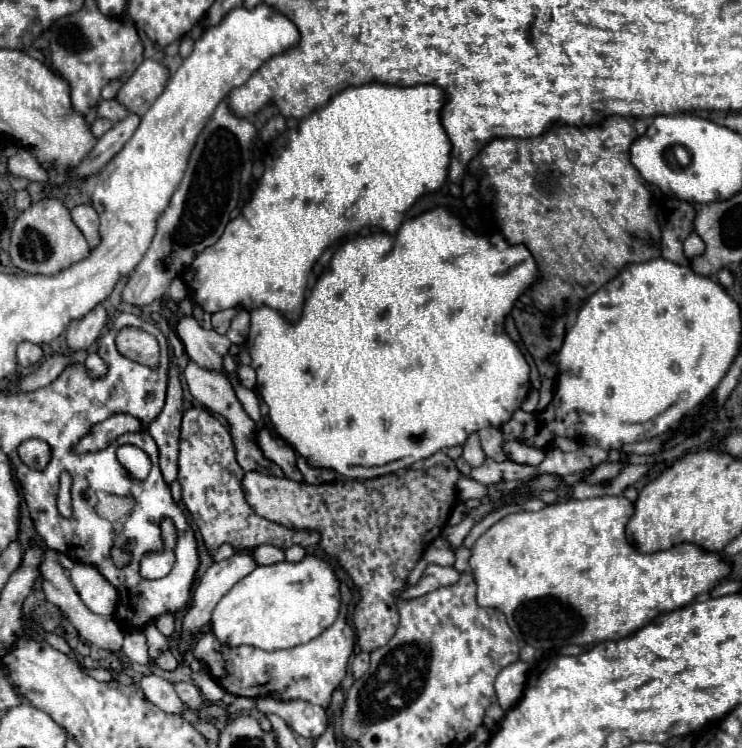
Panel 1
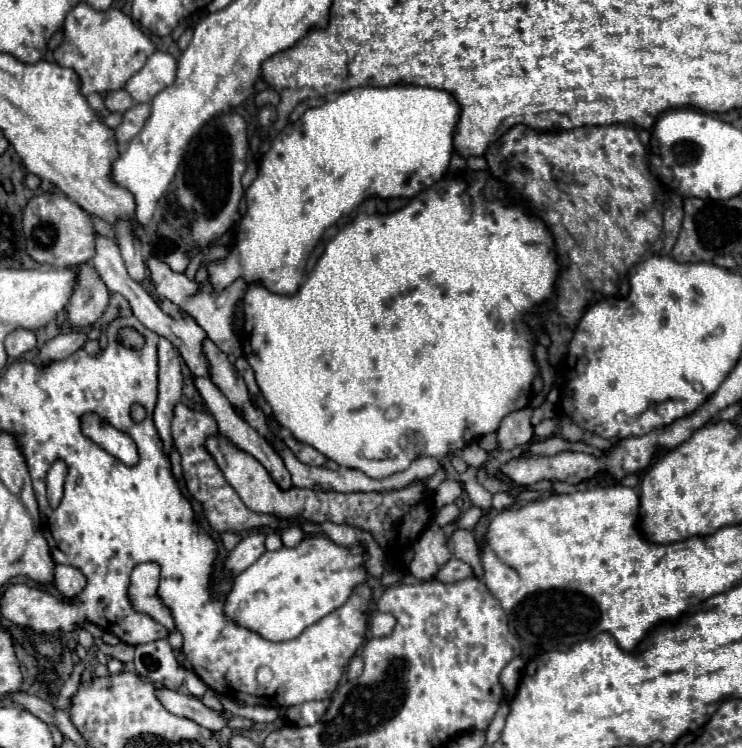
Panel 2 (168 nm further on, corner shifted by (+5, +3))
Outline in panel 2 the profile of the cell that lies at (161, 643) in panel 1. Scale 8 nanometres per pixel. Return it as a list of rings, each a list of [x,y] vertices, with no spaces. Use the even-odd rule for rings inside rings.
[[[154,640],[136,646],[134,668],[140,676],[170,690],[180,688],[184,682],[184,668],[178,664],[168,640]]]

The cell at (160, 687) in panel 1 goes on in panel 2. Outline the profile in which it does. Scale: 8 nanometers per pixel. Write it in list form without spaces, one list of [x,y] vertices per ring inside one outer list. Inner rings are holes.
[[[158,688],[158,698],[160,702],[164,704],[164,708],[176,716],[184,716],[184,718],[190,718],[194,720],[196,724],[212,730],[212,732],[218,732],[222,730],[232,714],[228,710],[222,710],[222,712],[216,712],[208,706],[202,704],[200,698],[196,696],[190,696],[190,694],[180,694],[176,690],[168,690],[168,688]]]

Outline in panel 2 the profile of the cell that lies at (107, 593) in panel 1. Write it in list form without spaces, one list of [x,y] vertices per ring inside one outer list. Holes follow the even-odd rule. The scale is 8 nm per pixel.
[[[56,564],[54,566],[54,584],[60,594],[72,598],[84,590],[86,576],[78,568],[72,568],[66,564]]]

